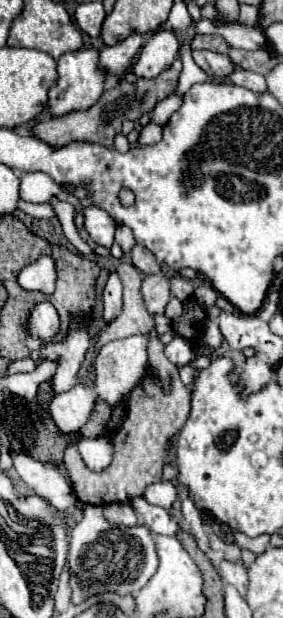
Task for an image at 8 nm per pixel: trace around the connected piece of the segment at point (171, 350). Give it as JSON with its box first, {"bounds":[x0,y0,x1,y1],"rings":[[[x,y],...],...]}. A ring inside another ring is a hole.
{"bounds":[165,336,195,366],"rings":[[[175,336],[167,346],[165,346],[165,356],[175,364],[175,366],[185,366],[195,354],[189,348],[187,340],[183,340],[181,336]]]}

